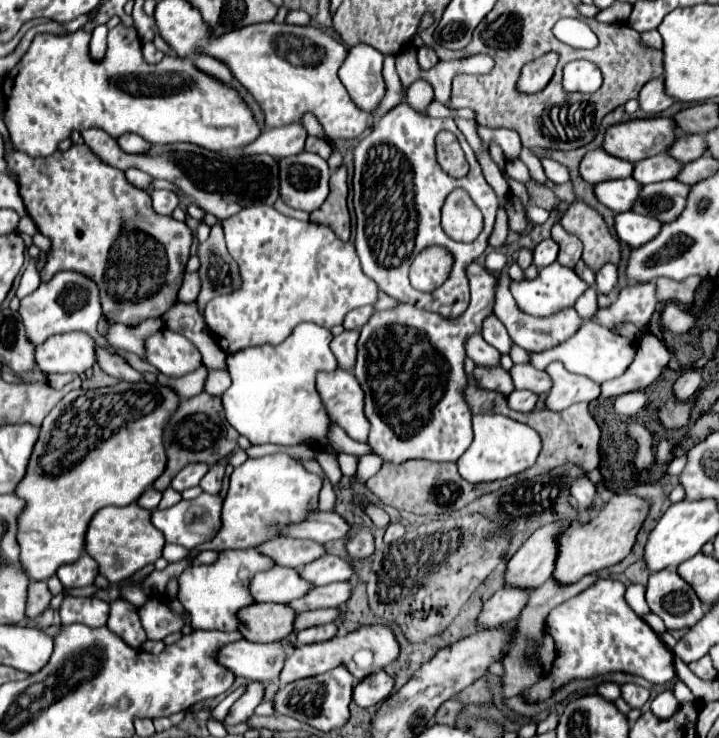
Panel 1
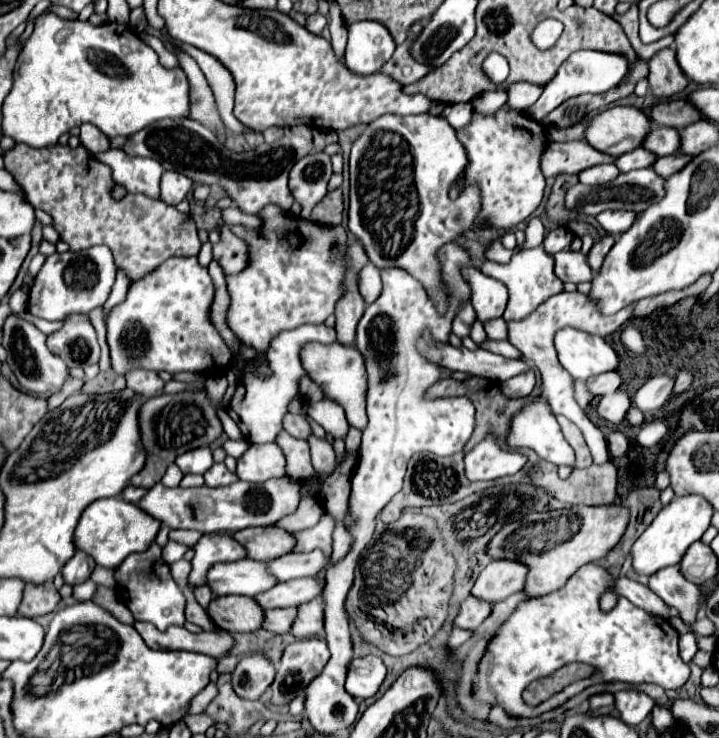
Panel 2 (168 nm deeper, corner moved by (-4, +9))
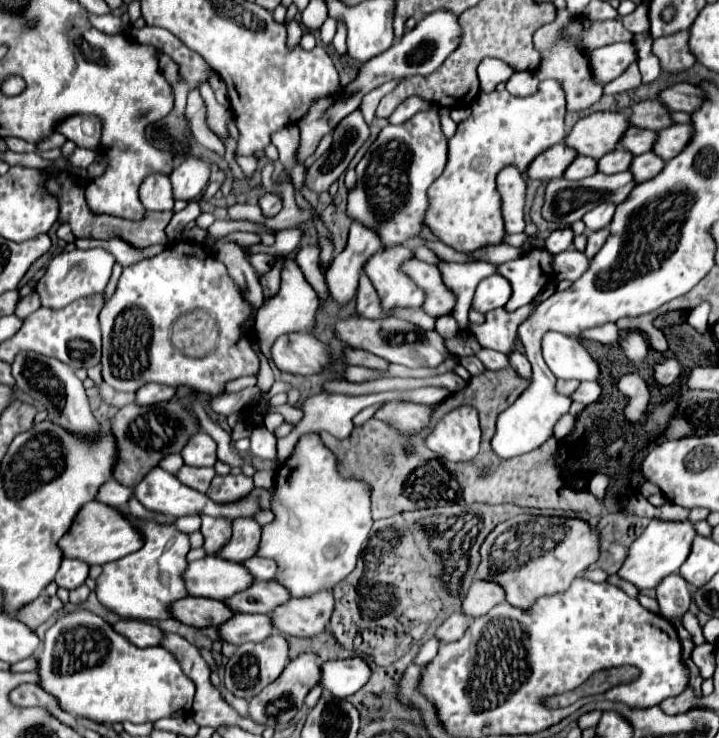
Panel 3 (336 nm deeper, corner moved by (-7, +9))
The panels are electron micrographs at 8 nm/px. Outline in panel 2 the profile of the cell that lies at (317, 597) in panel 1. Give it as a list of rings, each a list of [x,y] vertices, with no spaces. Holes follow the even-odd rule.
[[[296,578],[288,582],[280,582],[274,588],[256,596],[256,602],[262,608],[286,608],[300,606],[308,600],[314,600],[324,590],[324,582],[318,578]]]

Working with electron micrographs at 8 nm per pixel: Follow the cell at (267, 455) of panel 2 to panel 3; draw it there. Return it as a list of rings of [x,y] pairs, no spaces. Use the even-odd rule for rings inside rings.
[[[265,426],[263,428],[253,428],[249,440],[251,440],[251,452],[255,456],[259,456],[263,460],[277,460],[277,454],[275,454],[277,438]]]

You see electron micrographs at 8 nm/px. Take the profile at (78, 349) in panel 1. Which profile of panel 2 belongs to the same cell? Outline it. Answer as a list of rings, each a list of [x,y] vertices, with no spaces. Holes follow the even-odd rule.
[[[68,316],[64,326],[52,332],[46,340],[52,354],[60,356],[68,368],[96,364],[100,358],[100,346],[96,340],[96,330],[88,316]]]

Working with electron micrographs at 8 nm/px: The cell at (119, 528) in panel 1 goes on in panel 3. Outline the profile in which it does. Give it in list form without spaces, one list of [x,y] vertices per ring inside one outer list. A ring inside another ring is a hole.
[[[87,502],[75,516],[71,528],[67,534],[59,540],[59,548],[65,558],[79,558],[83,562],[91,564],[107,564],[113,560],[119,560],[131,552],[139,550],[139,544],[143,544],[141,534],[125,520],[125,516],[119,514],[119,510],[101,504],[101,502]]]

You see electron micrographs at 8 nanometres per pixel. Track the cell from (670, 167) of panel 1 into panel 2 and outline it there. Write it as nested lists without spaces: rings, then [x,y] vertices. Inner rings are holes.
[[[636,148],[628,154],[622,154],[616,158],[616,166],[620,172],[630,172],[630,170],[640,170],[640,168],[652,168],[652,164],[658,160],[654,152],[648,152],[646,148]]]

